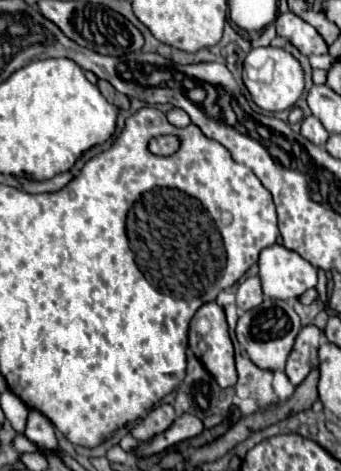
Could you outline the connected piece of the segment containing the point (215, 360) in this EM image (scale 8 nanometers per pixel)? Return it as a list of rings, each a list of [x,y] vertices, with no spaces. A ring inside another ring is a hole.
[[[215,301],[197,309],[189,325],[189,347],[215,377],[219,387],[235,385],[237,371],[233,363],[233,343],[227,331],[225,313]],[[199,323],[209,323],[209,329],[201,331]]]

